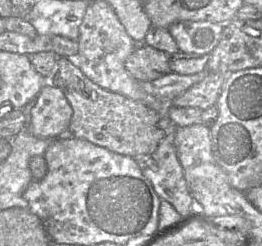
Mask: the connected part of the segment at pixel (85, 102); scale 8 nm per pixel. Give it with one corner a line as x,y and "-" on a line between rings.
58,56
56,70
48,82
63,91
73,109
68,128
71,136
133,158
144,154
152,155
165,137
163,118
156,111
95,84
75,64
75,58

